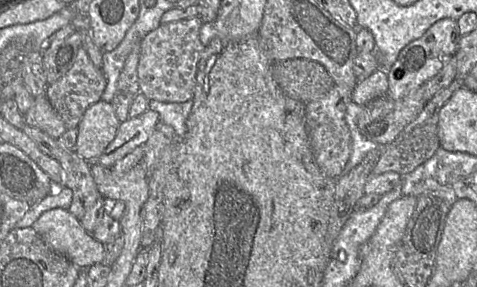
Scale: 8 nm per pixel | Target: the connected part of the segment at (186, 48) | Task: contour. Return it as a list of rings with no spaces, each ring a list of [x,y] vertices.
[[[199,17],[160,24],[141,41],[137,76],[140,93],[149,101],[182,103],[192,100],[198,62],[205,48],[199,39],[202,24]]]

